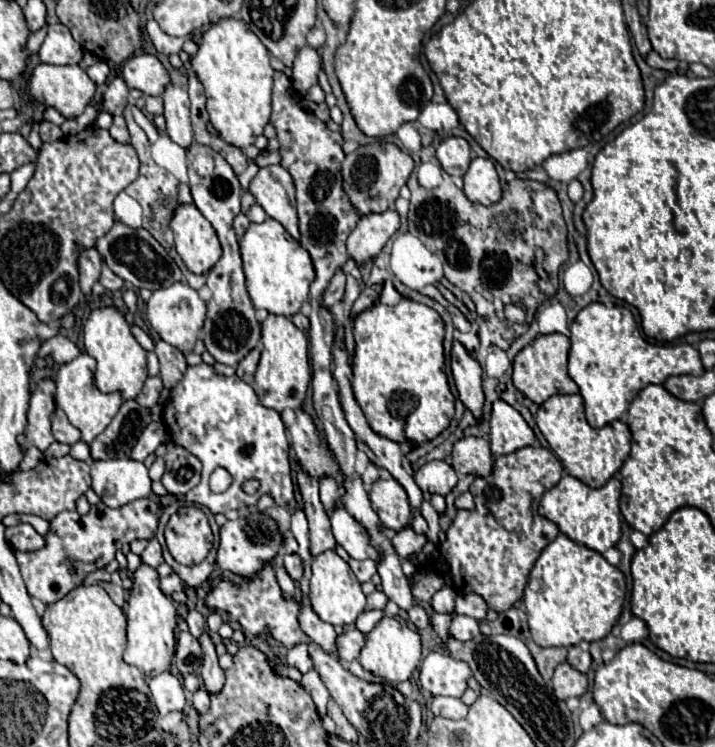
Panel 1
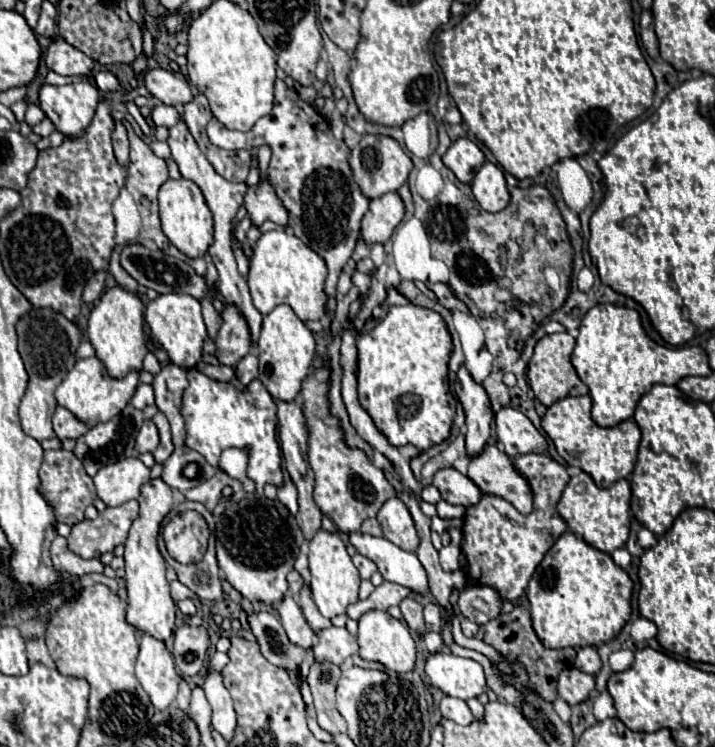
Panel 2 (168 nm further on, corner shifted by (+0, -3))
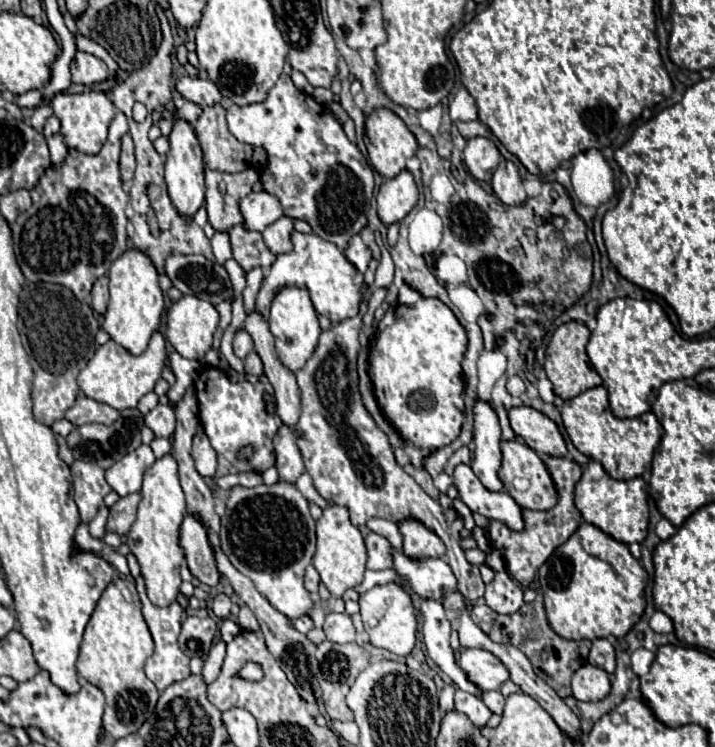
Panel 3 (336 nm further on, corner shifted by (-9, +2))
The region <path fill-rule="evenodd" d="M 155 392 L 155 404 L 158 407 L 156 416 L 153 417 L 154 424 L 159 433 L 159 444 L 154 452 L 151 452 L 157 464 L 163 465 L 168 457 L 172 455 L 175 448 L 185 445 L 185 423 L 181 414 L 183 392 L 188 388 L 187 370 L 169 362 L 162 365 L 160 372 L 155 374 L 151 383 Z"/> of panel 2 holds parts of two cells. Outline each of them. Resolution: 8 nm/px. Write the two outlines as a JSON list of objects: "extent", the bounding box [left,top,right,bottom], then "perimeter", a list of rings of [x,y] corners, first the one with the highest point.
[{"extent":[151,362,188,448],"perimeter":[[[169,362],[162,365],[151,383],[155,404],[169,420],[175,448],[185,445],[185,423],[181,414],[183,392],[188,388],[187,370]]]},{"extent":[151,412,175,465],"perimeter":[[[157,412],[156,416],[153,417],[153,421],[159,433],[159,444],[156,450],[151,453],[156,463],[163,465],[175,449],[172,441],[171,426],[162,412]]]}]

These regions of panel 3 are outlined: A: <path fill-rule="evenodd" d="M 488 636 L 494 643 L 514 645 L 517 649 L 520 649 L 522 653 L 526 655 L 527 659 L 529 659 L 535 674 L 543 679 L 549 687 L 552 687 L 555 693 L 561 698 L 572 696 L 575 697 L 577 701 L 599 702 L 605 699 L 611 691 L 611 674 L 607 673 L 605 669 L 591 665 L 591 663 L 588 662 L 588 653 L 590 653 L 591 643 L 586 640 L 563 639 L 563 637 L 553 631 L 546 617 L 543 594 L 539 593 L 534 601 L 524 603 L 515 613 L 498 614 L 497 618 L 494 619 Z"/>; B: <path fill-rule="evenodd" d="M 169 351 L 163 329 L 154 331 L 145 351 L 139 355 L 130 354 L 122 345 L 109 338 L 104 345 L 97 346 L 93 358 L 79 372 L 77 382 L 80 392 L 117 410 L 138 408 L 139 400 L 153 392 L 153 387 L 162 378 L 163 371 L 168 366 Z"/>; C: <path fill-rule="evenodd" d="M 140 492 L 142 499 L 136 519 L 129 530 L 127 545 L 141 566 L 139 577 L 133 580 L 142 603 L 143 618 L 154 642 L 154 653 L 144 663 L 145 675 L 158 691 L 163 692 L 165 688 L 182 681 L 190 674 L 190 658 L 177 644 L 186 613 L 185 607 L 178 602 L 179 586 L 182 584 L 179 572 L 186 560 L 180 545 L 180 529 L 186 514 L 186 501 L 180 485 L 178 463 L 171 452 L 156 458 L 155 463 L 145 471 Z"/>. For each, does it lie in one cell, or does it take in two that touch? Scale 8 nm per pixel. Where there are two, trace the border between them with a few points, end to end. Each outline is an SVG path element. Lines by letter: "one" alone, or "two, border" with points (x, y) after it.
A: two, border (587, 662), (582, 664), (570, 678), (569, 683), (572, 695)
B: one
C: two, border (141, 574), (146, 594), (156, 606), (167, 606), (174, 599), (177, 600)

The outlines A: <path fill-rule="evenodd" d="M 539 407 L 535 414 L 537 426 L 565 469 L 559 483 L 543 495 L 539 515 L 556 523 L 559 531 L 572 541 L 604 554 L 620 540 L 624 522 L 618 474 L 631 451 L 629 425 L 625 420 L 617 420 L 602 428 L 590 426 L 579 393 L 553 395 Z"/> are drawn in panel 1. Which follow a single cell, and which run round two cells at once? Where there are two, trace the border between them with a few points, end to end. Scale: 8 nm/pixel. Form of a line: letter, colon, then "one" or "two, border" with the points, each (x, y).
A: two, border (565, 472), (579, 478), (592, 487), (601, 486), (612, 476), (617, 476)

